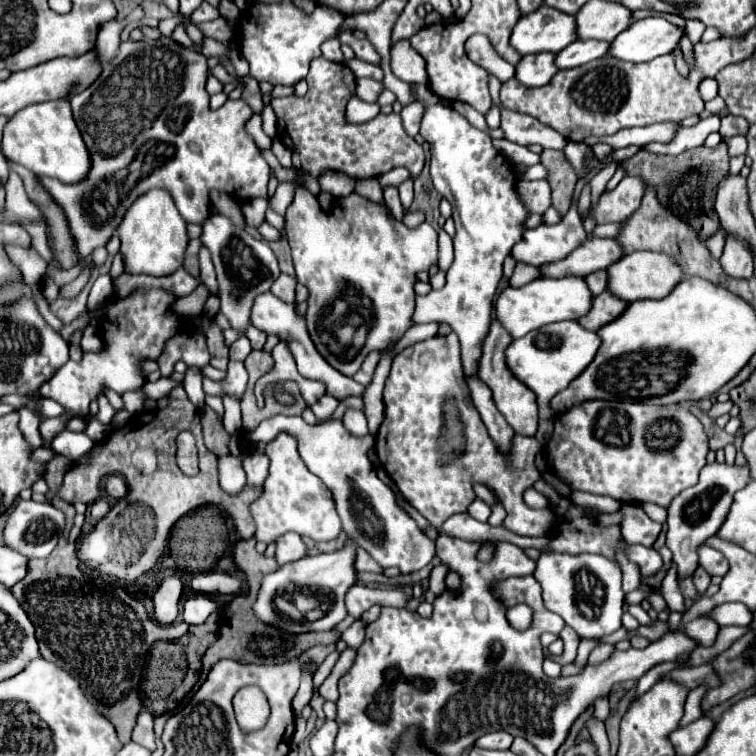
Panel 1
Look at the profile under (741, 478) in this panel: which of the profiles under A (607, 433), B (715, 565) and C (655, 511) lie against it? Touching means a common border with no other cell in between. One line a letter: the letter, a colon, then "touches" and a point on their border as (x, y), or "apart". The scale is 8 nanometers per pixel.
A: touches (687, 487)
B: touches (697, 555)
C: touches (666, 516)

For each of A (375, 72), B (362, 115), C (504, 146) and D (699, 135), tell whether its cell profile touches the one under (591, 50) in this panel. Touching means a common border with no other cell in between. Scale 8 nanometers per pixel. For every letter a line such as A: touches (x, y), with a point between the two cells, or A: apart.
A: apart
B: apart
C: apart
D: apart

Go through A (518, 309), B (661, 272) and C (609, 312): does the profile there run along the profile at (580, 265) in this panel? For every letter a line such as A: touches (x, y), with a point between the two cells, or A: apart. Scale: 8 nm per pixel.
A: touches (562, 276)
B: touches (614, 262)
C: apart

